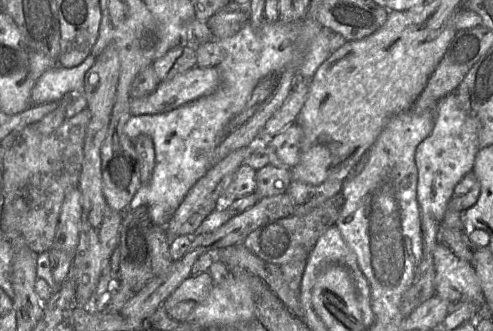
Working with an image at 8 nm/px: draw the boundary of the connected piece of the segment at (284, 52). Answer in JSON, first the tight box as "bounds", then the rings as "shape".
{"bounds":[124,20,301,229],"shape":[[[277,20],[275,22],[267,22],[263,21],[263,23],[258,27],[254,28],[249,22],[246,23],[235,35],[220,39],[218,40],[219,46],[223,49],[225,53],[225,57],[223,61],[217,66],[219,75],[220,75],[220,83],[218,88],[210,95],[200,97],[192,102],[189,102],[179,108],[176,108],[170,112],[161,113],[161,114],[155,114],[155,115],[141,115],[141,116],[132,116],[129,121],[127,122],[124,132],[125,134],[134,141],[138,136],[140,135],[148,135],[152,138],[155,148],[155,154],[156,154],[156,163],[153,170],[152,178],[148,184],[141,184],[141,187],[137,191],[137,193],[134,195],[134,197],[131,200],[129,209],[135,210],[134,208],[139,208],[141,206],[146,205],[148,207],[148,214],[150,217],[150,220],[153,224],[157,224],[162,226],[164,229],[169,225],[169,222],[190,191],[190,189],[199,181],[200,178],[202,178],[206,172],[213,166],[212,160],[213,160],[213,152],[217,148],[217,146],[221,143],[221,141],[226,136],[226,126],[228,125],[229,121],[238,114],[245,106],[246,102],[248,101],[253,89],[258,84],[258,82],[263,79],[266,76],[269,75],[279,75],[281,71],[283,71],[283,68],[285,65],[291,61],[293,58],[293,50],[296,48],[296,42],[298,40],[299,31],[300,31],[301,22],[283,22],[281,20]]]}

